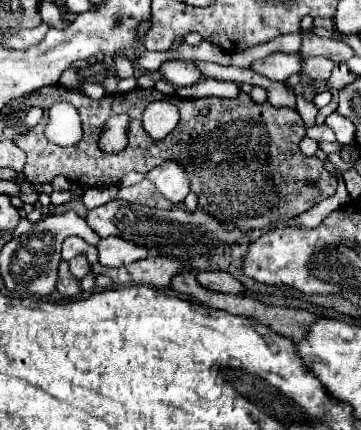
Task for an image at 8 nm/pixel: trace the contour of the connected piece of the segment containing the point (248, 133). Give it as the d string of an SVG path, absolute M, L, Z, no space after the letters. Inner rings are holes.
M52 85L32 93L22 107L42 107L44 117L28 131L28 135L16 139L16 145L28 155L24 165L26 179L30 183L50 183L56 175L64 175L70 183L80 183L84 187L116 185L116 181L122 181L128 171L148 173L166 159L182 157L192 181L192 191L198 195L198 207L224 223L238 225L244 231L282 227L290 219L336 193L334 185L328 185L334 177L322 167L322 161L306 157L298 149L298 143L306 135L306 127L296 109L276 109L270 103L258 105L242 91L236 99L178 99L170 95L168 101L180 109L180 121L168 137L154 141L142 127L142 111L150 101L158 101L162 97L166 95L156 89L142 87L128 93L104 95L100 101L76 91L70 93L70 89L62 85ZM56 101L70 101L76 105L82 119L82 139L70 147L60 147L44 135L48 111ZM200 105L210 107L210 115L202 117ZM118 113L126 113L130 117L128 145L118 153L100 151L98 141L104 133L106 121Z

